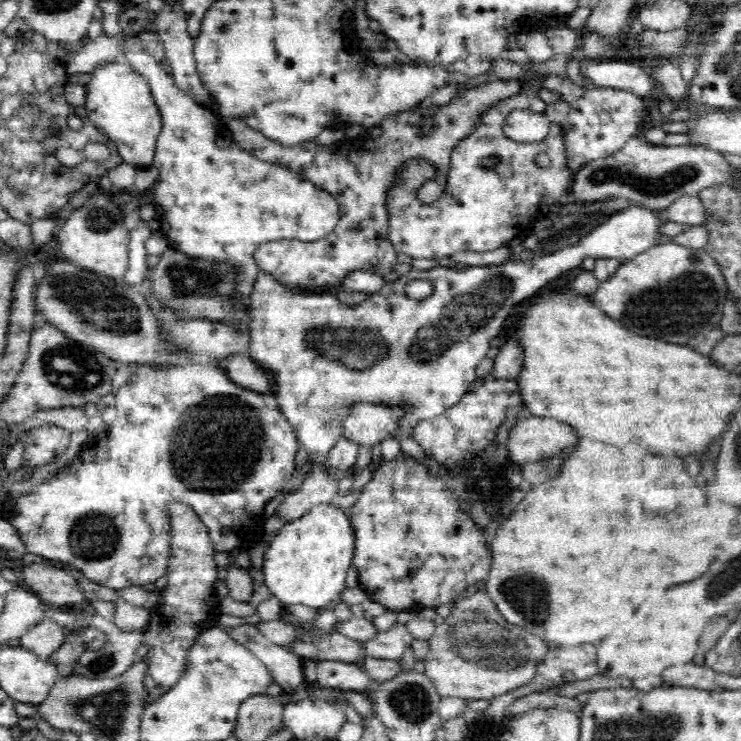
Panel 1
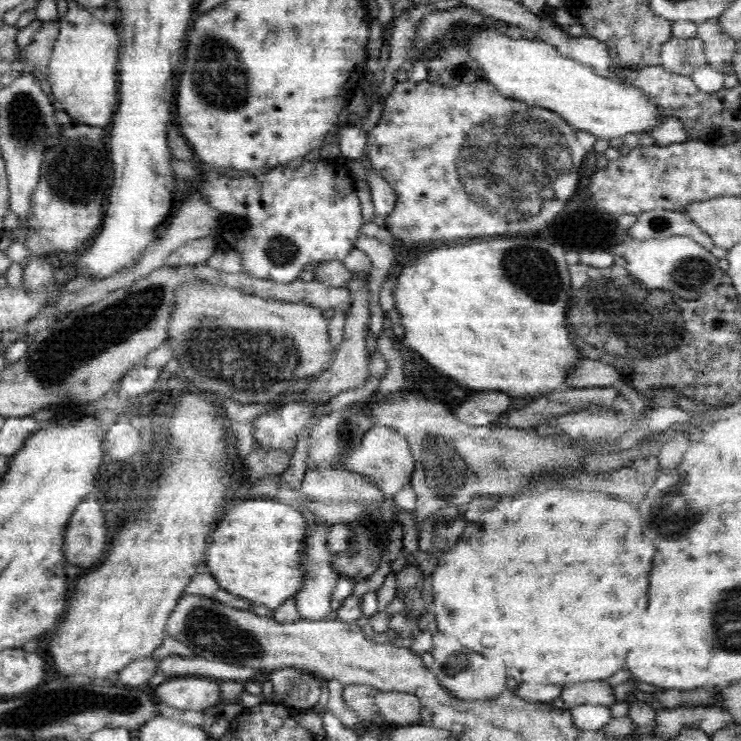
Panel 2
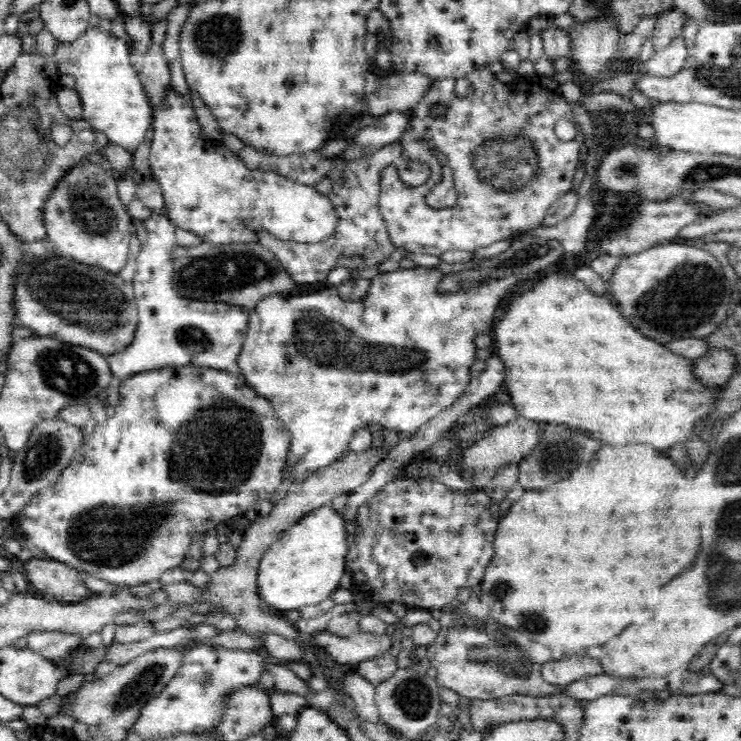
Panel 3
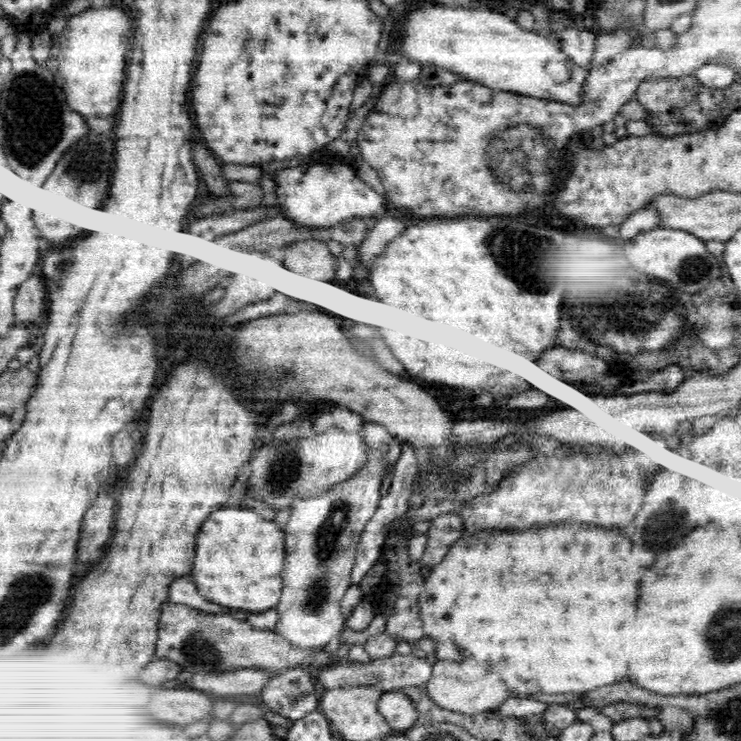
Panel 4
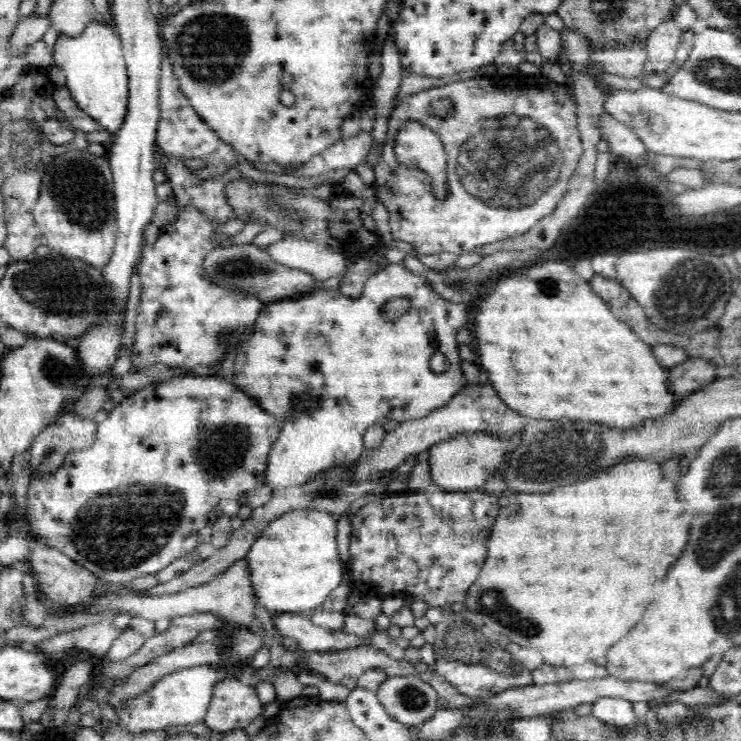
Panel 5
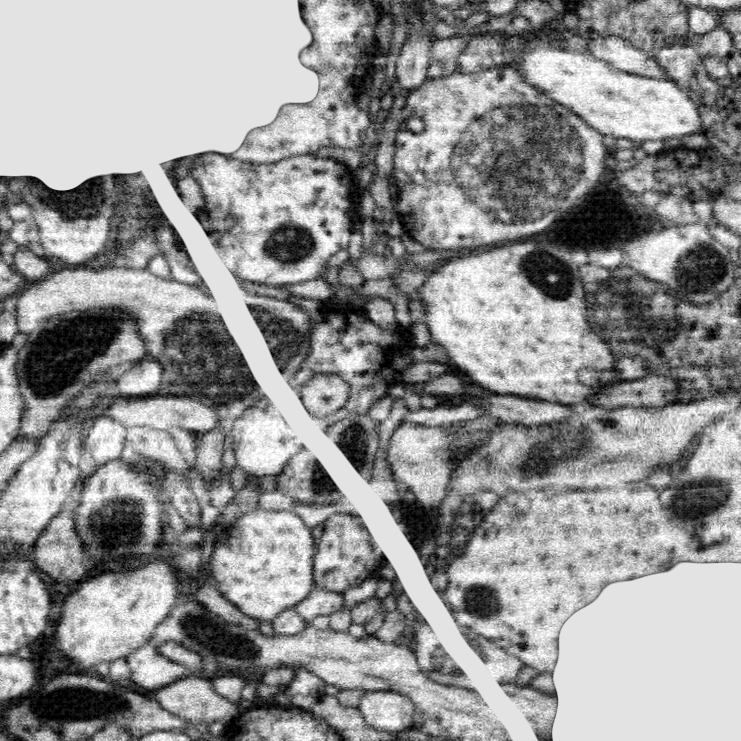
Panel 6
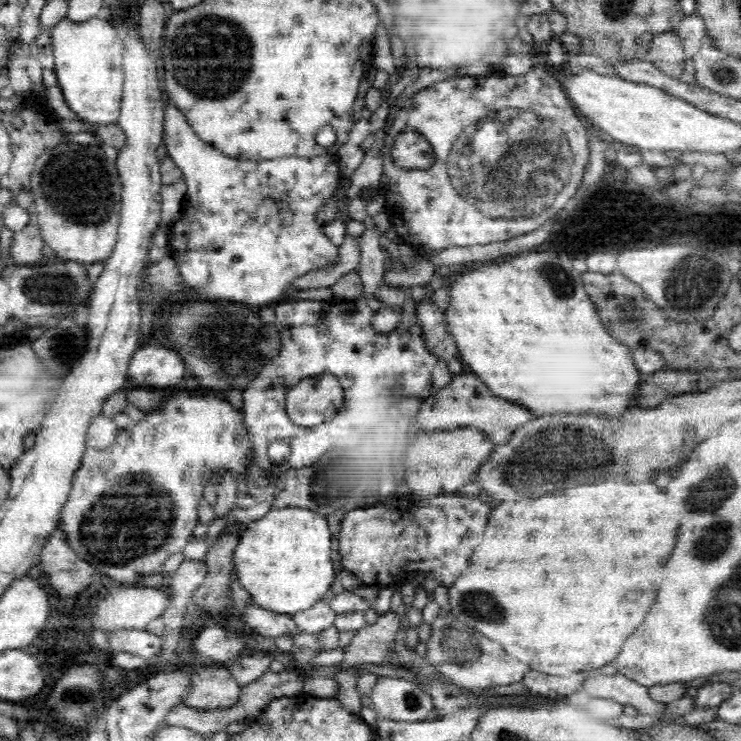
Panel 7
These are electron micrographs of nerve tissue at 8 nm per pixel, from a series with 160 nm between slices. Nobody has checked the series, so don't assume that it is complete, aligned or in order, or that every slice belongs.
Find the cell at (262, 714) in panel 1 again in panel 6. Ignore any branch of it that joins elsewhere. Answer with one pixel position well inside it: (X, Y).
(194, 698)

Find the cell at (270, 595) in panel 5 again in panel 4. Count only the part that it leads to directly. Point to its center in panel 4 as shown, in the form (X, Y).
(240, 564)

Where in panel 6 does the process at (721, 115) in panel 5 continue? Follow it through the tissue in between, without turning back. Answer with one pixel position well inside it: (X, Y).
(617, 104)

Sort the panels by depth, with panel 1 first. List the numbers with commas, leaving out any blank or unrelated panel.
1, 3, 5, 7, 6, 2, 4

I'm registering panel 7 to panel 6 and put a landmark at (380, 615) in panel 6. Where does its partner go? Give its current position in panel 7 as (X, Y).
(390, 609)

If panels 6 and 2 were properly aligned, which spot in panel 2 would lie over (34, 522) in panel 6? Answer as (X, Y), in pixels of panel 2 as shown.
(44, 516)

